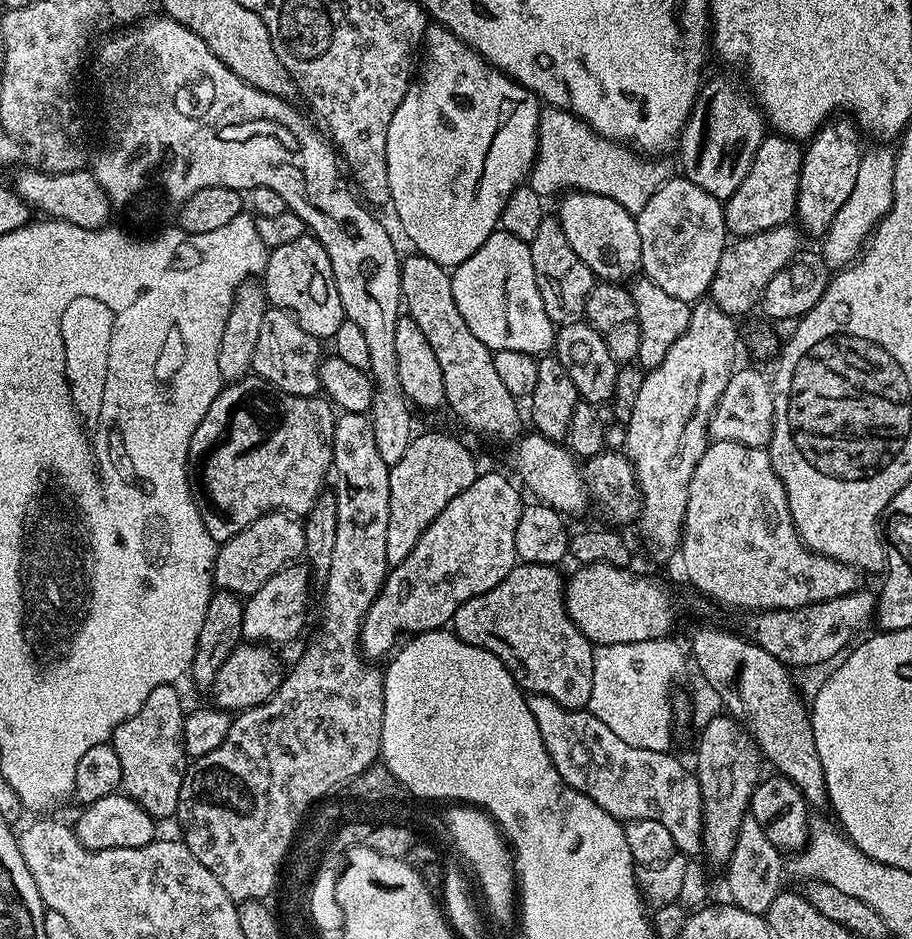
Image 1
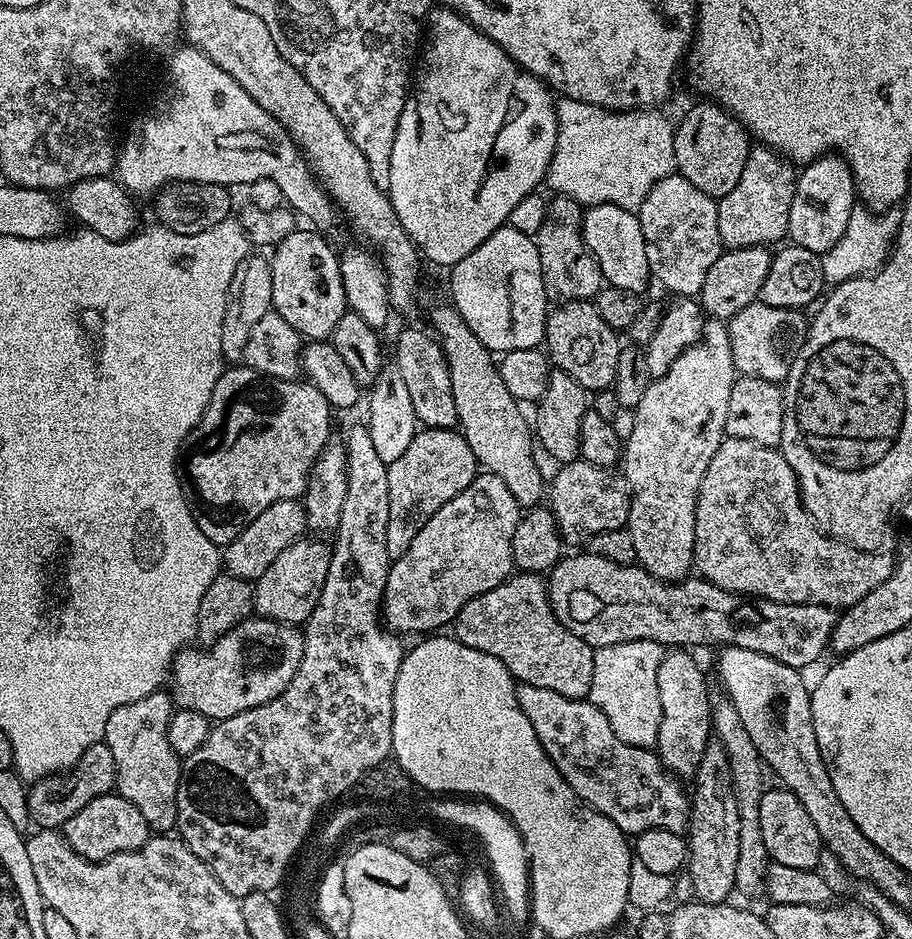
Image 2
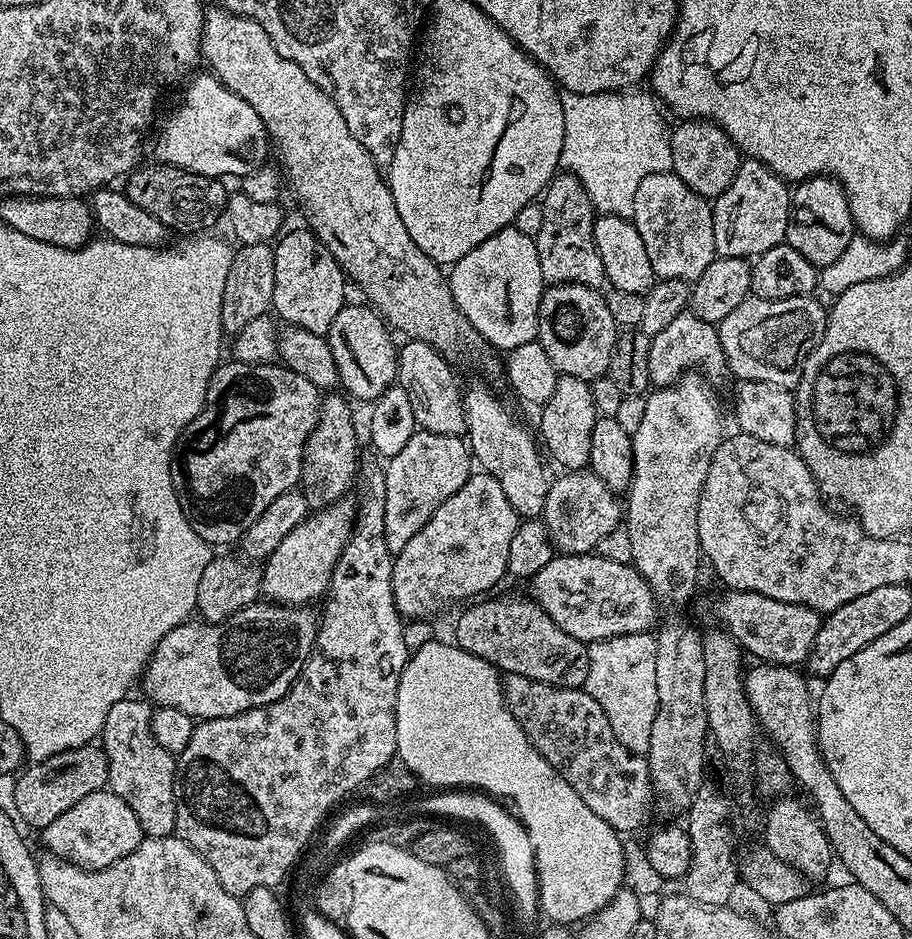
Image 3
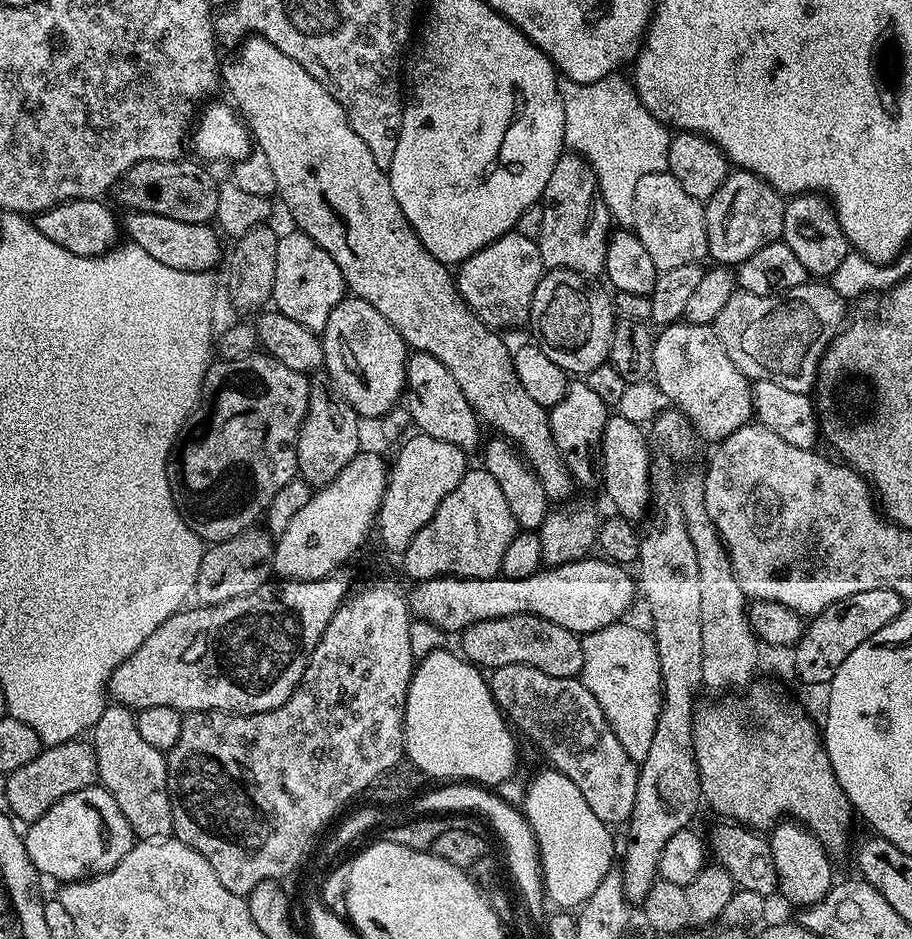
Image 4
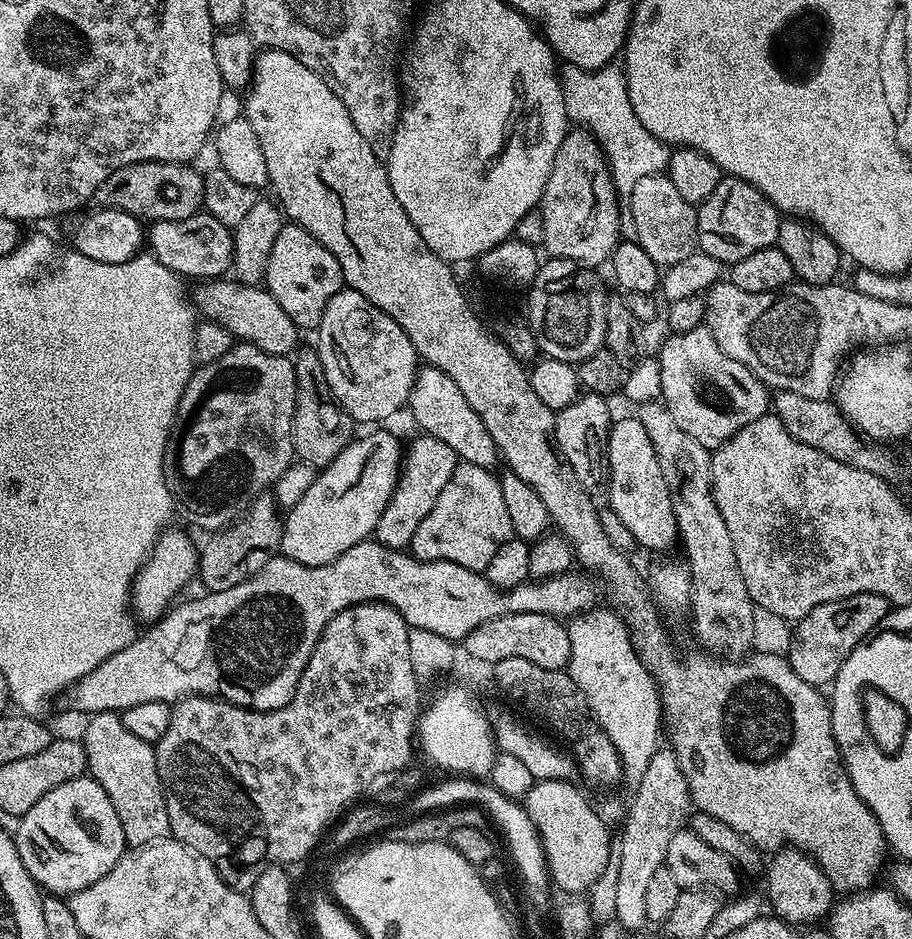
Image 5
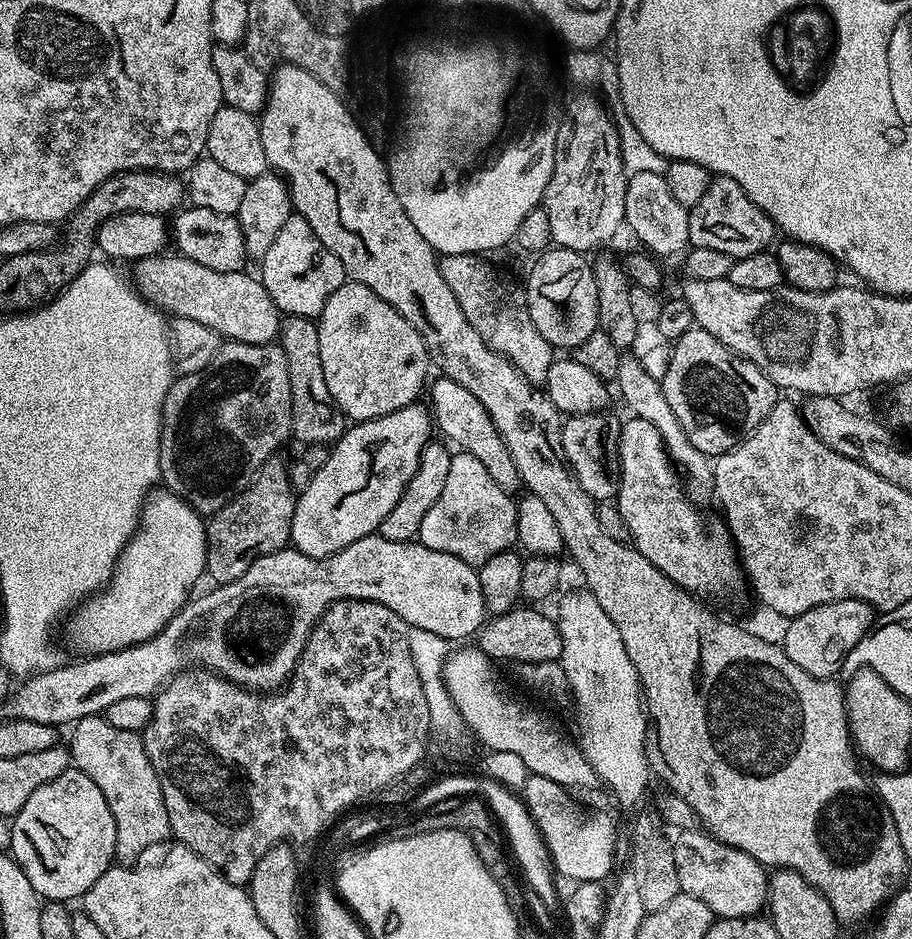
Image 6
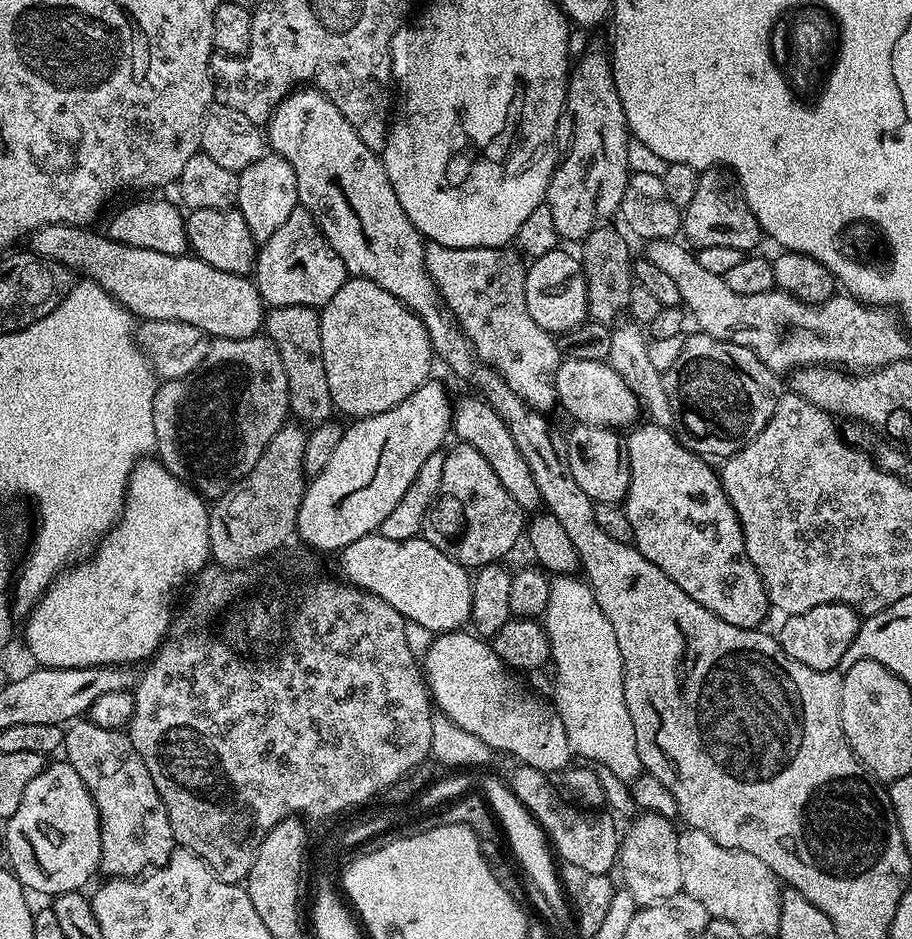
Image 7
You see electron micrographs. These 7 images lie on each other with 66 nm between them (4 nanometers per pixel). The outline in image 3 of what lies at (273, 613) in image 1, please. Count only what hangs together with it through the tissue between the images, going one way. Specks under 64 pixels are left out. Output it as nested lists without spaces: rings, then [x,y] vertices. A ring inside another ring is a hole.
[[[345,498],[329,508],[313,511],[263,561],[260,590],[269,601],[308,606],[311,600],[319,601],[327,593],[334,566],[356,521],[356,504],[350,501]]]

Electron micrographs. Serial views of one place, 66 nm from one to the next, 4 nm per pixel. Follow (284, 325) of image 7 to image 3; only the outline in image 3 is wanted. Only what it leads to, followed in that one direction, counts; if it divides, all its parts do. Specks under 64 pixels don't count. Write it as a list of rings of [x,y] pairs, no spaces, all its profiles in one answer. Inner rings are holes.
[[[336,394],[325,395],[320,401],[318,422],[314,426],[314,430],[304,447],[304,457],[302,458],[302,466],[300,467],[298,488],[304,494],[309,509],[312,510],[329,508],[332,504],[337,504],[338,501],[345,499],[349,495],[348,491],[351,488],[353,491],[354,481],[358,476],[358,461],[362,456],[360,444],[356,441],[356,420],[352,417],[351,408],[353,405],[343,395],[340,395],[341,397],[332,395]]]

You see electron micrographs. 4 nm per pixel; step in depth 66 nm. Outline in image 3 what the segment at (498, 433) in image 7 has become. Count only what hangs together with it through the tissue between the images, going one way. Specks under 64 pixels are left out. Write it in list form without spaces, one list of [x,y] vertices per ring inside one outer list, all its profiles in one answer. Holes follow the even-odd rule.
[[[405,339],[396,354],[398,384],[405,388],[414,410],[417,429],[434,434],[463,437],[466,432],[462,384],[452,373],[453,365],[436,349],[421,340]]]

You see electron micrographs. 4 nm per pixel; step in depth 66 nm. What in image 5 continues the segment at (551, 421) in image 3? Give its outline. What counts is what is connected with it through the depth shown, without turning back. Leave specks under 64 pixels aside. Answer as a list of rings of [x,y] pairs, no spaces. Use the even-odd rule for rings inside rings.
[[[581,394],[574,402],[556,413],[556,446],[565,462],[578,474],[584,491],[596,494],[608,479],[608,430],[614,423],[614,415],[608,409],[609,401],[595,394]]]

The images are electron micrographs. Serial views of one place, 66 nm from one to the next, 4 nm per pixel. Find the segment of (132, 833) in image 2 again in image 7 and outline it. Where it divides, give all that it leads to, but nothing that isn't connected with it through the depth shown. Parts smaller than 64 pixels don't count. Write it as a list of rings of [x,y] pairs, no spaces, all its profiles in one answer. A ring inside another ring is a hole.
[[[67,762],[49,763],[38,778],[31,779],[26,794],[22,794],[22,802],[18,802],[18,810],[14,810],[3,828],[4,840],[8,843],[7,863],[29,893],[41,892],[47,898],[55,898],[67,892],[78,892],[87,889],[92,875],[100,872],[100,815],[90,790],[86,790],[82,778],[78,778],[78,770]]]

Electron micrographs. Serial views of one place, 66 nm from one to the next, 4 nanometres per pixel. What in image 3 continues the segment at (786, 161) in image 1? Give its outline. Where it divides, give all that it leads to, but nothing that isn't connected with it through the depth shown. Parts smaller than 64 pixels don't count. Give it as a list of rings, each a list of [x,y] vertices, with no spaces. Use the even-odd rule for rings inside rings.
[[[741,159],[734,182],[711,201],[717,256],[761,256],[770,246],[785,243],[792,193],[789,185],[761,160]]]

